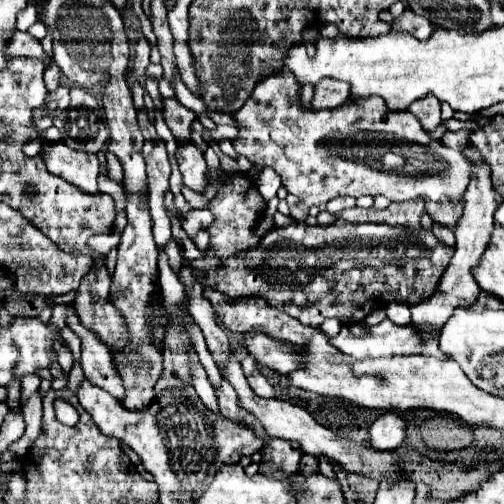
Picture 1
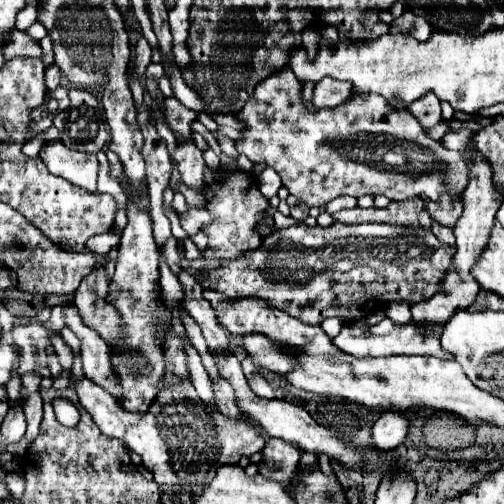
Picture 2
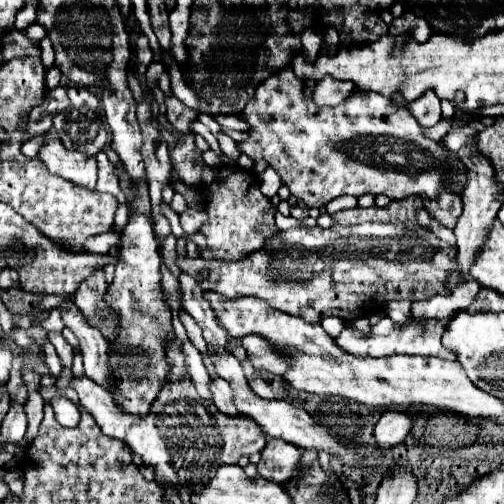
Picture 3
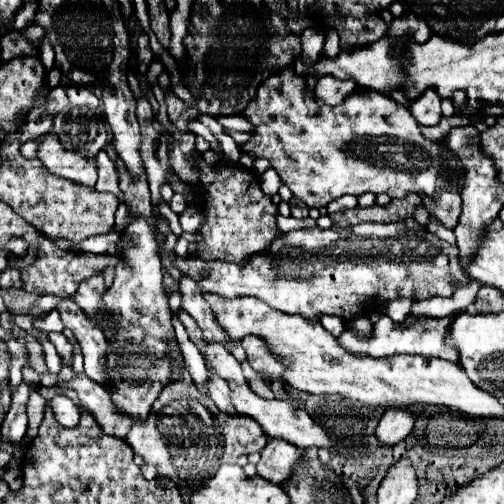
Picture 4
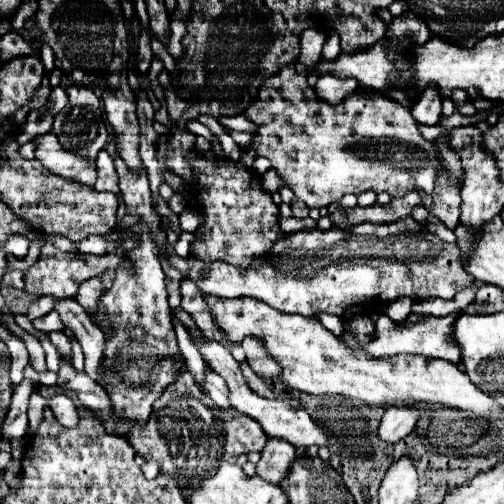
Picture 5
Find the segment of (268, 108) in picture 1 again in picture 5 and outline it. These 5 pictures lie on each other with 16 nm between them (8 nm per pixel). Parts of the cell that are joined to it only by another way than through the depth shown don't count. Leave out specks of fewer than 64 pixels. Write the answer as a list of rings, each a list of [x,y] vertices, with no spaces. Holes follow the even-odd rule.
[[[308,28],[300,36],[300,54],[294,62],[280,66],[278,74],[268,78],[258,98],[250,104],[246,110],[246,116],[258,124],[258,132],[254,142],[248,148],[254,148],[258,156],[264,156],[272,162],[272,168],[282,176],[288,186],[294,190],[296,198],[302,200],[308,208],[324,208],[332,202],[338,202],[344,194],[360,194],[366,190],[374,192],[388,192],[390,196],[404,196],[410,190],[424,190],[432,194],[434,190],[434,160],[436,160],[436,146],[428,140],[424,140],[418,132],[416,120],[410,114],[408,108],[378,96],[378,94],[350,94],[340,104],[326,104],[320,102],[314,88],[308,86],[306,78],[308,72],[320,62],[322,44],[326,40],[326,34],[314,28]],[[296,66],[302,66],[304,70],[298,70]]]

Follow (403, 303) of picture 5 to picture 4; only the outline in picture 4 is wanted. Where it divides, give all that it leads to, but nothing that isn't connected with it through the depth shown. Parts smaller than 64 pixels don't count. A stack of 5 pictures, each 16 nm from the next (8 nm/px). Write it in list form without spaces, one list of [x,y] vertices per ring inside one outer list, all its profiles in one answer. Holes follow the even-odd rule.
[[[396,300],[390,302],[386,308],[386,314],[396,322],[396,324],[404,324],[408,314],[410,314],[410,300]]]

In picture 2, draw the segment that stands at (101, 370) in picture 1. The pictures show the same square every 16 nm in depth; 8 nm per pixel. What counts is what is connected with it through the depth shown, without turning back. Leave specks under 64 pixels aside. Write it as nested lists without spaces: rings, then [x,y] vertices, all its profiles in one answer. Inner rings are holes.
[[[64,302],[62,306],[66,310],[64,312],[64,324],[80,340],[80,352],[82,352],[86,378],[90,378],[94,384],[102,386],[104,390],[108,390],[112,396],[120,396],[122,394],[120,378],[114,376],[114,370],[110,366],[108,344],[102,340],[102,336],[98,332],[92,332],[92,328],[88,328],[84,324],[84,320],[80,320],[80,314],[76,312],[72,302]]]

